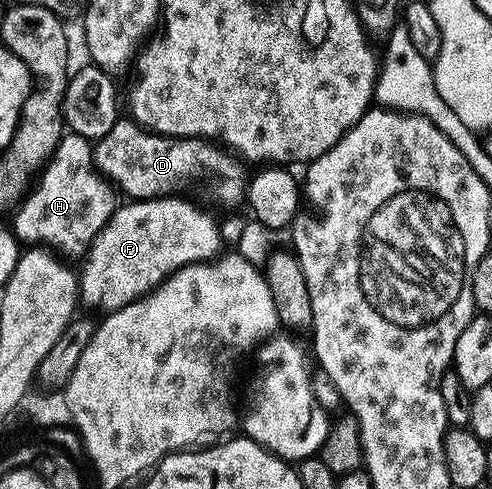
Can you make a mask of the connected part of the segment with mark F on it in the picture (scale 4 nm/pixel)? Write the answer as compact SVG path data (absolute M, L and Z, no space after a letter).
M174 195L161 196L157 200L131 200L130 202L120 203L116 207L114 214L109 218L109 222L100 232L95 235L95 241L91 244L91 249L87 251L83 272L78 273L79 277L79 298L84 305L88 304L91 308L103 308L104 313L116 312L121 310L125 305L131 304L135 300L139 300L141 297L146 296L152 288L158 288L167 277L179 268L185 267L186 264L198 264L200 262L206 262L215 259L220 255L221 248L219 248L219 228L215 225L215 220L207 212L202 212L195 204L190 204L189 201L183 200L187 198L176 198Z

